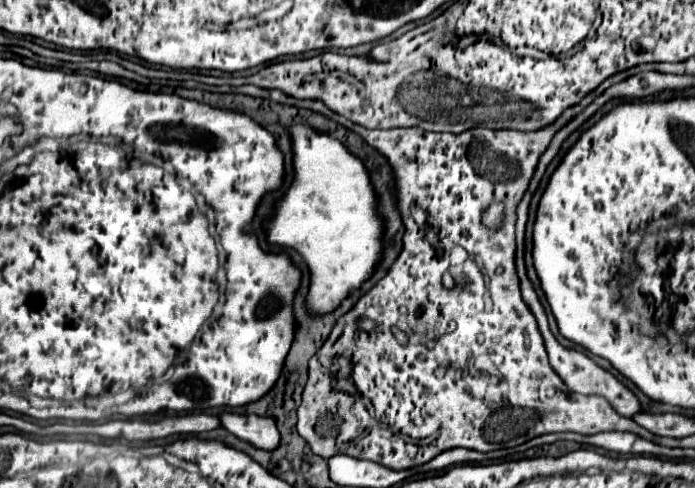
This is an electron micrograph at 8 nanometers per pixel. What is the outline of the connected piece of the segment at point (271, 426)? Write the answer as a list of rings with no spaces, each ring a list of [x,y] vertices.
[[[222,412],[220,426],[226,428],[236,438],[246,440],[262,450],[274,450],[280,444],[280,432],[272,418],[264,418],[256,414]]]

